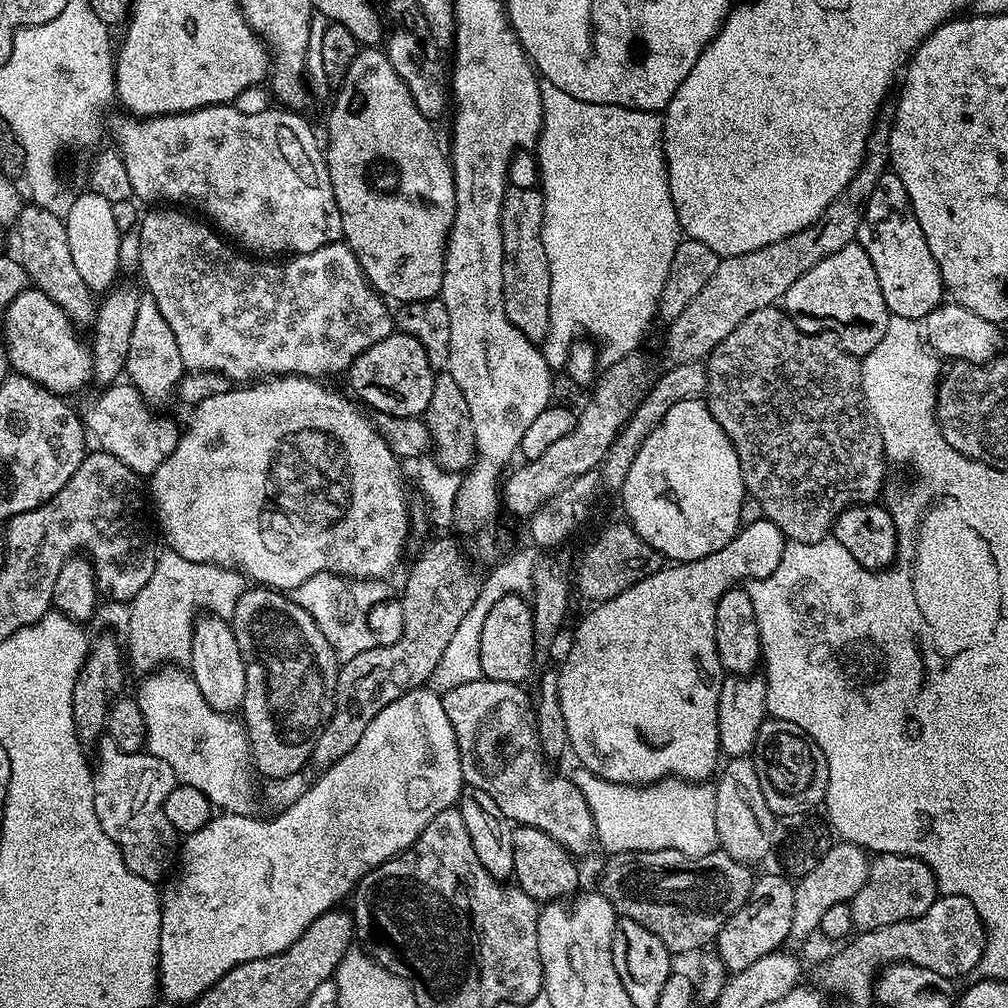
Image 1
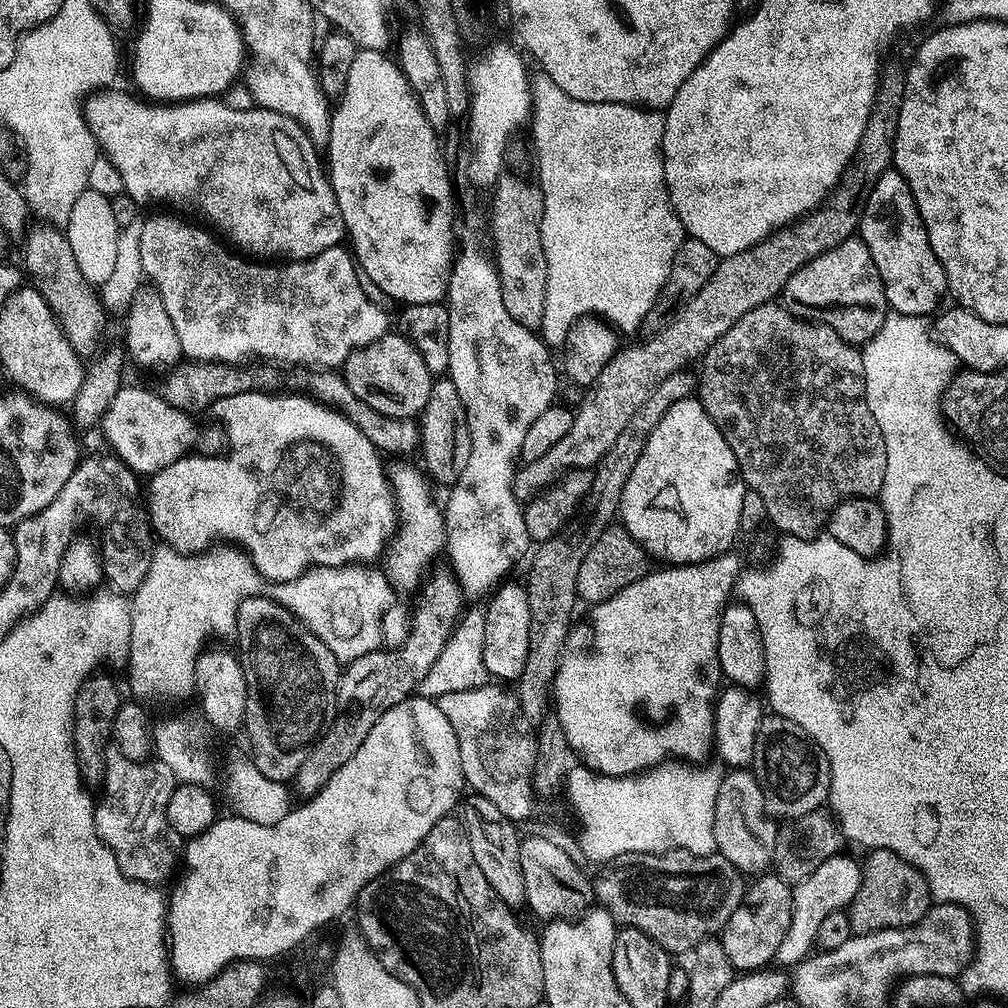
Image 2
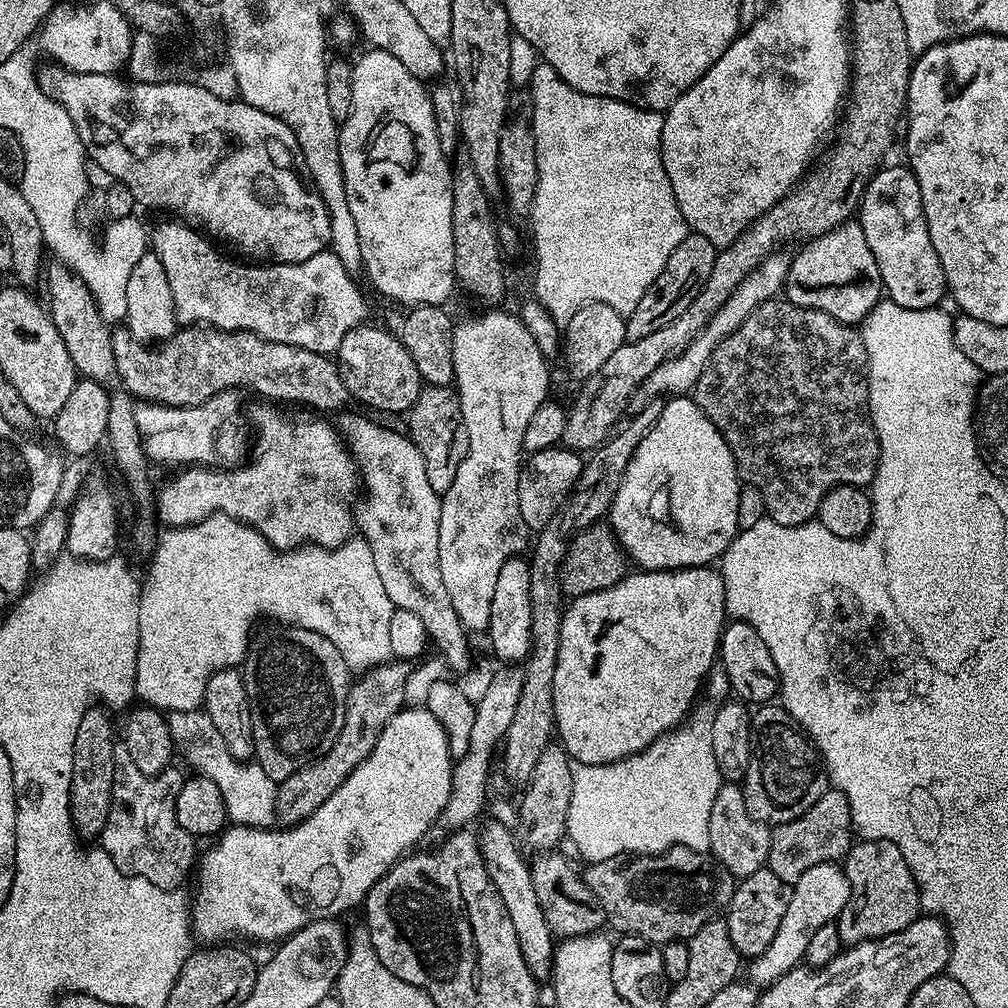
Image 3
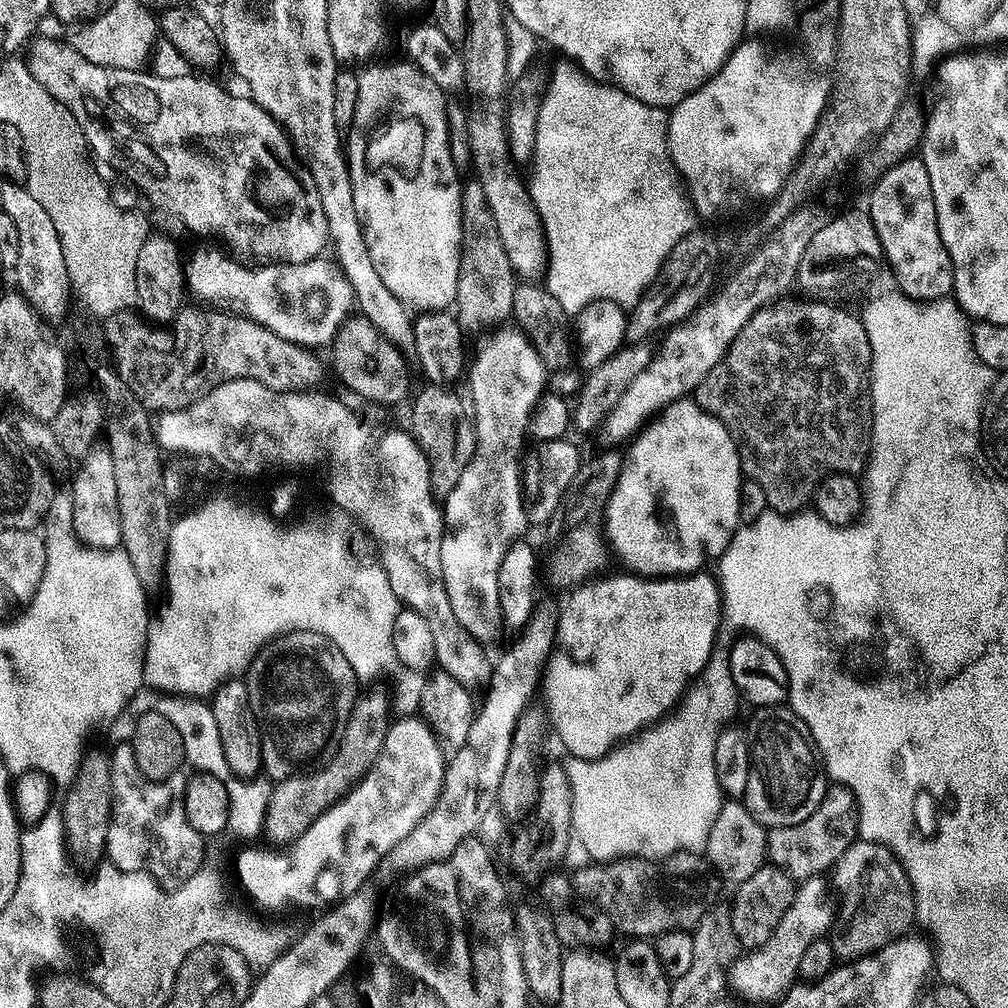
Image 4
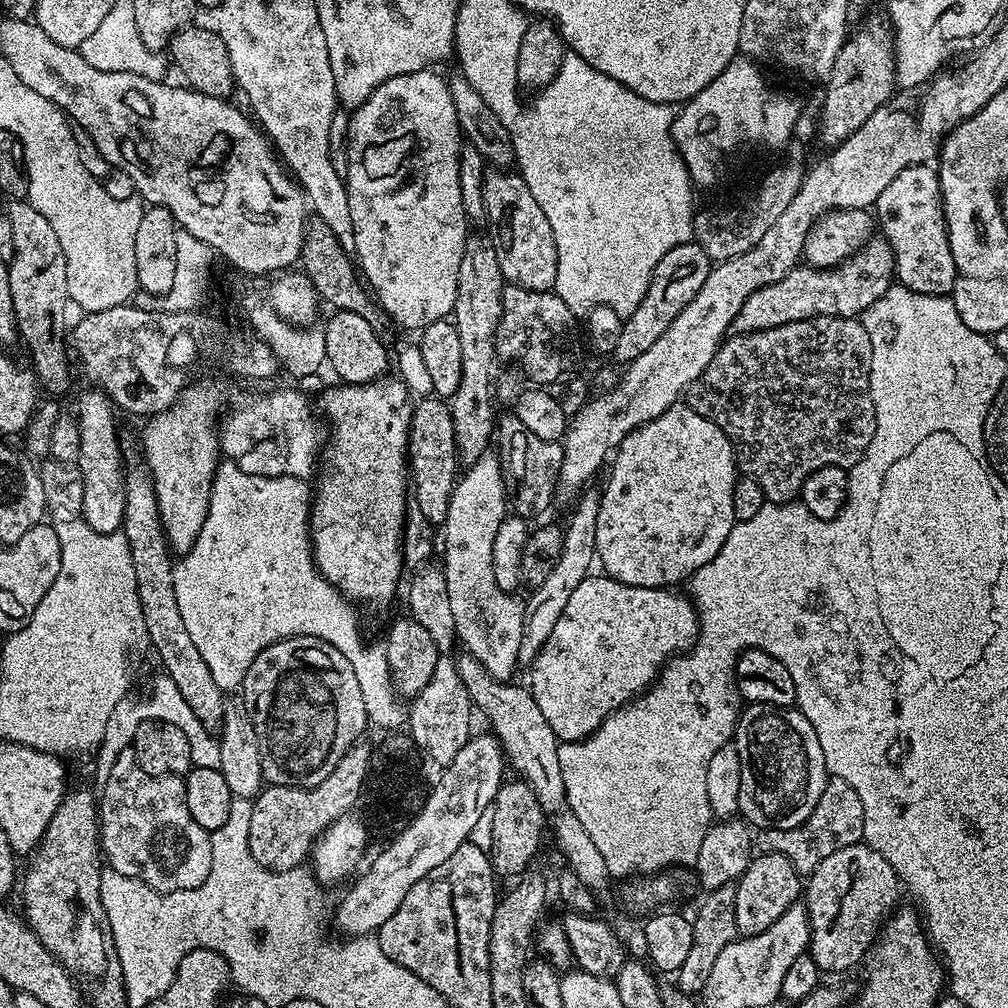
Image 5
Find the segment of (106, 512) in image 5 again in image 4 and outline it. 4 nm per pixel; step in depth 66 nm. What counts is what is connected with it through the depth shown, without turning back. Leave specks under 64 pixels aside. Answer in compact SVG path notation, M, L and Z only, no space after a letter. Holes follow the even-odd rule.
M93 446L93 448L91 448L90 451L88 451L86 455L84 455L83 460L79 461L78 468L80 468L80 470L77 472L76 477L74 477L72 480L72 492L70 491L70 499L72 502L72 525L74 526L74 530L76 531L76 536L81 541L83 541L84 544L87 544L91 548L119 548L121 547L120 539L122 538L122 531L121 531L121 523L119 522L119 496L118 496L118 491L117 491L117 479L114 478L113 459L111 457L110 450L106 446Z

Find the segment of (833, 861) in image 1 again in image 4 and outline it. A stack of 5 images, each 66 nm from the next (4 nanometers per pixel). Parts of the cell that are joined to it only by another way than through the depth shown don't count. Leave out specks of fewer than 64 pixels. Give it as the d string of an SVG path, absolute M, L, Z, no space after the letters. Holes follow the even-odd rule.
M819 876L803 881L796 889L794 902L790 902L786 914L782 914L782 922L778 922L774 934L766 938L761 948L745 951L731 962L726 980L742 999L775 1001L793 987L802 954L812 942L821 939L829 931L834 919L833 909L828 909L823 883L825 881Z

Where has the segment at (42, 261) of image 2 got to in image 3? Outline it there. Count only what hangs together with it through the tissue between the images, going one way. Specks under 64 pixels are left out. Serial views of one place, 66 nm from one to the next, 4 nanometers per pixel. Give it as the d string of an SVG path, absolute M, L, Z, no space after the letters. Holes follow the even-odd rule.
M55 264L47 269L49 315L63 339L67 353L77 373L85 379L94 380L104 385L104 380L112 384L112 380L120 377L116 368L112 344L112 330L101 312L91 292L83 280L75 276L66 266Z

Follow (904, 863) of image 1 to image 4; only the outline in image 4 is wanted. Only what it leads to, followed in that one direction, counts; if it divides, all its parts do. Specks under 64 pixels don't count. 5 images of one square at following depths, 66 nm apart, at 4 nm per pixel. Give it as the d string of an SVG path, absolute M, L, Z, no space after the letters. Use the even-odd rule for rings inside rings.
M857 839L855 844L851 844L851 846L844 851L842 858L838 858L838 862L832 865L830 869L830 877L831 876L832 884L836 887L837 894L840 895L840 909L837 907L834 912L834 919L830 927L830 943L834 956L841 961L847 962L849 960L857 960L859 956L871 956L872 953L878 951L880 948L884 947L884 945L890 944L894 940L901 939L901 937L911 929L908 927L913 927L913 925L916 924L916 903L914 902L914 894L912 893L912 887L908 881L908 875L904 873L904 868L898 862L896 855L886 846L875 844L869 840Z

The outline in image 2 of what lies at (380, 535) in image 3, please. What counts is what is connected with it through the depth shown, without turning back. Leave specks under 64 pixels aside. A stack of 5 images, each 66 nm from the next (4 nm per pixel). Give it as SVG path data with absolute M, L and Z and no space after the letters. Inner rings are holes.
M406 460L387 467L386 477L396 509L396 525L382 556L382 571L397 592L410 592L425 583L434 558L445 547L445 524L441 505L434 502L425 473Z

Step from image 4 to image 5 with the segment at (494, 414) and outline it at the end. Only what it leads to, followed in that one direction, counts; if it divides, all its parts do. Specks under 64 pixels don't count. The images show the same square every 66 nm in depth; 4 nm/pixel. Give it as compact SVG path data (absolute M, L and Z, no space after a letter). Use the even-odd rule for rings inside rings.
M486 454L482 458L478 458L476 463L467 469L468 473L461 475L456 482L456 489L452 491L450 498L450 510L446 514L442 525L444 531L444 560L442 559L442 567L444 577L446 578L446 590L450 594L450 610L454 610L454 626L456 627L456 640L459 643L464 643L463 649L471 654L486 668L493 680L511 681L515 672L518 671L518 646L522 646L522 638L524 637L524 613L525 605L520 604L515 599L517 598L511 592L503 592L498 586L498 582L494 582L494 538L498 535L498 526L502 526L504 517L510 512L510 497L508 489L504 482L504 470L500 462L499 455Z

